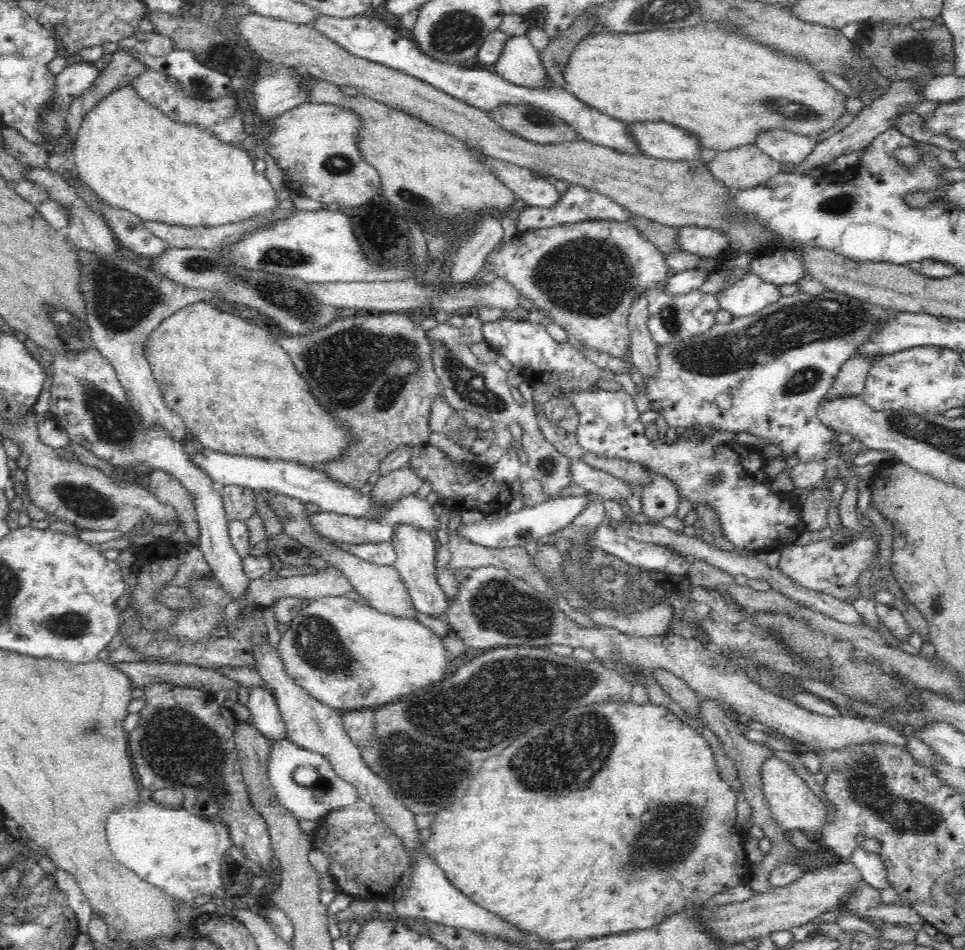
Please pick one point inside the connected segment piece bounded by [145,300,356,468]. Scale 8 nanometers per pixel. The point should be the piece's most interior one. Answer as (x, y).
(238, 391)

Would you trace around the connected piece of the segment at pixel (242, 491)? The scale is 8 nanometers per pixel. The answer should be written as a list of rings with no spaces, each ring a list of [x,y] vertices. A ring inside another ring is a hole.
[[[221,486],[219,493],[223,498],[227,522],[241,520],[246,522],[257,514],[255,491],[248,487]]]

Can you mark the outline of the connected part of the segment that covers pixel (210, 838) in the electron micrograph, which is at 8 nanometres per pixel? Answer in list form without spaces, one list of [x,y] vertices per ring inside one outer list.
[[[152,800],[141,802],[136,810],[112,814],[107,822],[107,840],[118,863],[124,864],[146,883],[190,905],[195,905],[194,899],[203,894],[219,898],[222,887],[221,863],[225,863],[228,850],[234,846],[228,824],[213,821],[184,808],[160,808]]]

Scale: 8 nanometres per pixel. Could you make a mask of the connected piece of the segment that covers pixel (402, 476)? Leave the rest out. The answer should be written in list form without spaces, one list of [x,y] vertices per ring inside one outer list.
[[[406,464],[402,468],[380,476],[370,495],[378,503],[393,503],[401,496],[416,493],[420,486],[424,484],[424,479],[409,464]]]

